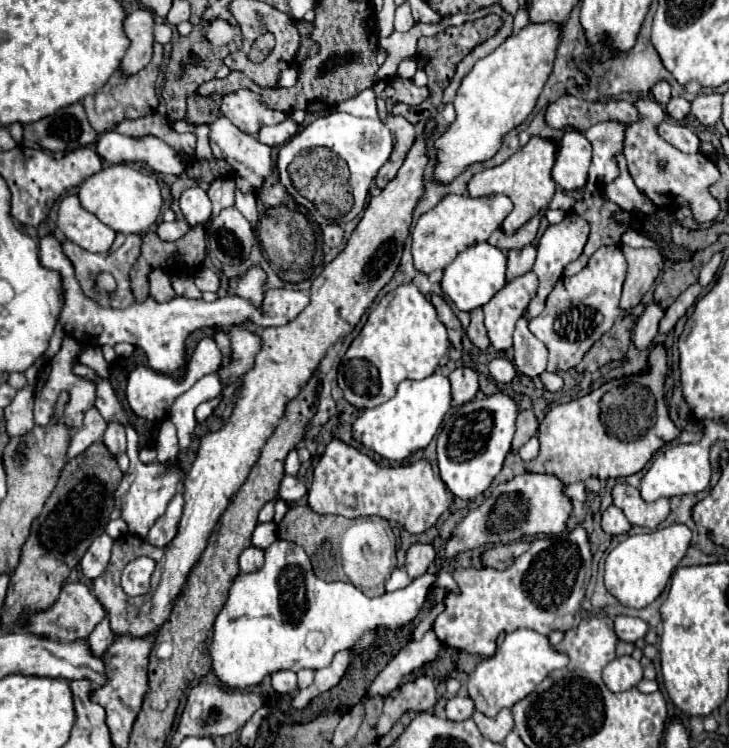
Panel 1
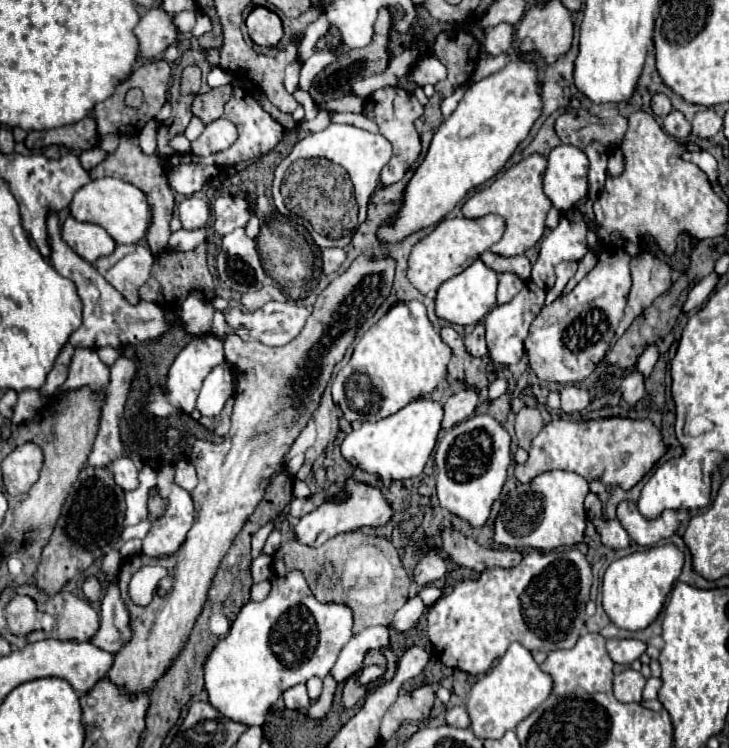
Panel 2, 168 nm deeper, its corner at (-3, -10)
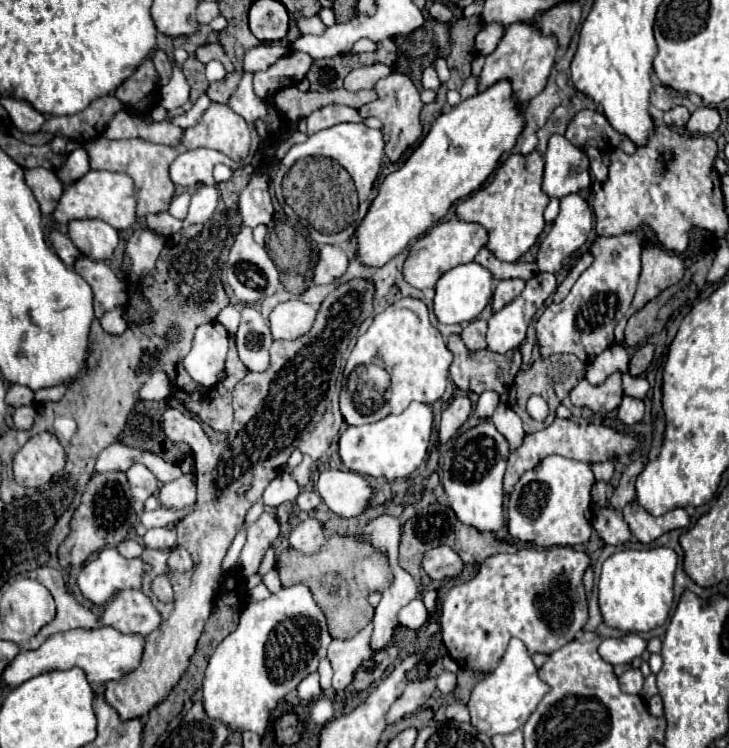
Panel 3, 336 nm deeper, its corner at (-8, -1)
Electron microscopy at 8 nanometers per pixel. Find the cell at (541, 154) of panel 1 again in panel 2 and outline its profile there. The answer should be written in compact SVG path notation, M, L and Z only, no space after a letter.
M532 154L522 162L510 166L500 174L490 186L474 192L462 206L462 214L468 218L478 218L484 214L500 214L506 220L506 232L500 242L494 244L492 252L500 256L516 256L532 248L544 234L546 214L552 208L550 198L542 190L542 176L546 170L546 158L542 154Z

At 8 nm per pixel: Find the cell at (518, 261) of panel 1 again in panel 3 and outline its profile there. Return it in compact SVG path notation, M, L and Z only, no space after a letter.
M505 279L505 281L497 281L497 287L495 287L495 293L493 293L493 313L503 309L503 305L511 303L525 287L525 281L521 279Z

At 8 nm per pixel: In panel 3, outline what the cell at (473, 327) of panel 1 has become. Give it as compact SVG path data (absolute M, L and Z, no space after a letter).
M475 319L475 321L465 323L463 331L461 331L461 339L463 339L465 347L469 351L485 349L487 347L487 343L485 343L485 331L487 331L487 321L485 319Z

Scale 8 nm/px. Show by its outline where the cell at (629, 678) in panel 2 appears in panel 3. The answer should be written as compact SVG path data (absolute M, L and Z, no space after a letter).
M627 669L627 671L619 677L619 683L621 683L623 693L639 695L641 689L643 689L643 675L641 675L639 669Z

